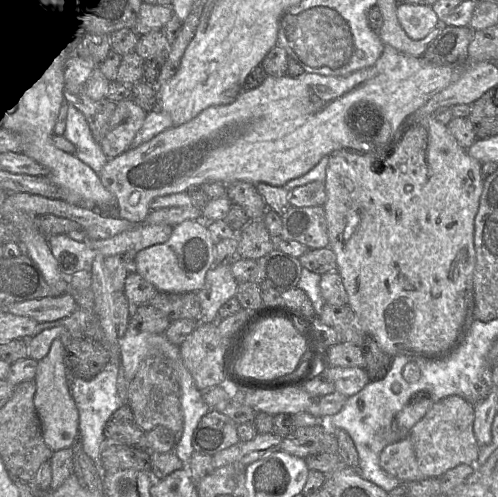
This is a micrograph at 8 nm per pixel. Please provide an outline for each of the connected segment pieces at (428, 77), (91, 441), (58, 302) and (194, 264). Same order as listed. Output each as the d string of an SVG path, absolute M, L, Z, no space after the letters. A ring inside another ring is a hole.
M384 45L383 52L374 65L347 76L323 76L307 72L296 78L267 75L259 87L242 92L234 102L210 106L189 122L173 126L148 142L108 159L99 178L114 196L119 217L134 224L146 221L153 199L186 192L208 181L219 181L226 185L244 181L254 185L266 183L284 186L288 181L306 174L324 156L339 150L365 151L378 155L385 153L382 148L391 142L399 127L432 96L456 80L462 70L463 68L429 64L422 57L408 56L390 45ZM364 105L379 116L379 126L370 135L353 131L350 126L350 117L354 114L355 107L357 110Z
M110 363L90 380L71 377L70 390L79 413L79 441L84 452L99 466L100 453L106 443L104 427L111 415L125 402L121 399L118 386L118 365Z
M66 293L57 297L44 297L17 302L7 307L7 312L34 319L38 323L53 322L69 317L77 309L74 297Z
M202 219L185 220L173 227L169 239L136 253L136 272L158 292L197 293L207 272L215 265L214 247L207 224Z

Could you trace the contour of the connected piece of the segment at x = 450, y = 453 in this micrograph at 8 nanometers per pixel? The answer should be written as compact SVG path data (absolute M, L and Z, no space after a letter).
M458 395L435 401L432 407L408 433L418 467L427 478L439 478L446 471L460 464L475 465L479 444L474 434L474 406Z

